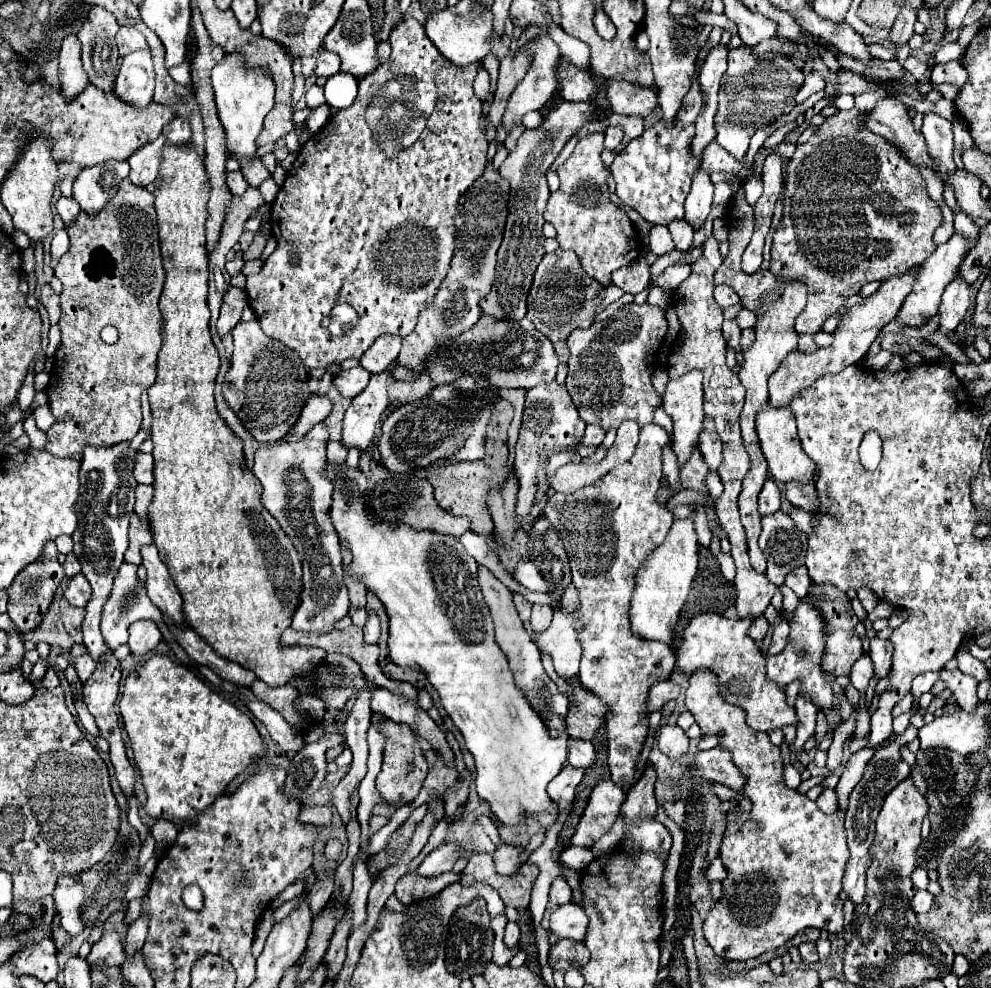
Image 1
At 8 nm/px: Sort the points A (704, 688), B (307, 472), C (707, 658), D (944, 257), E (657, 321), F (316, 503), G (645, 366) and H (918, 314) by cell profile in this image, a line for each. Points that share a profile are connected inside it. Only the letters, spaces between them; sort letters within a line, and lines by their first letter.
A
B F
C
D H
E G

